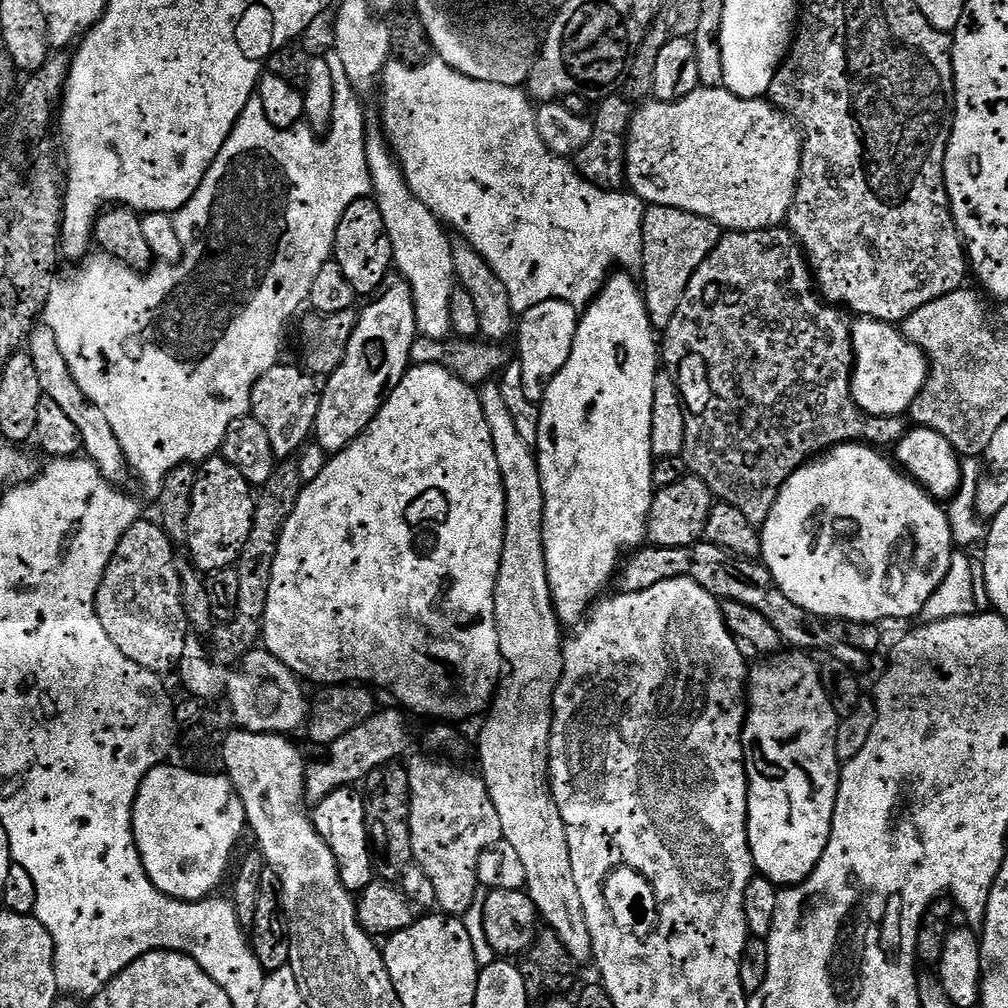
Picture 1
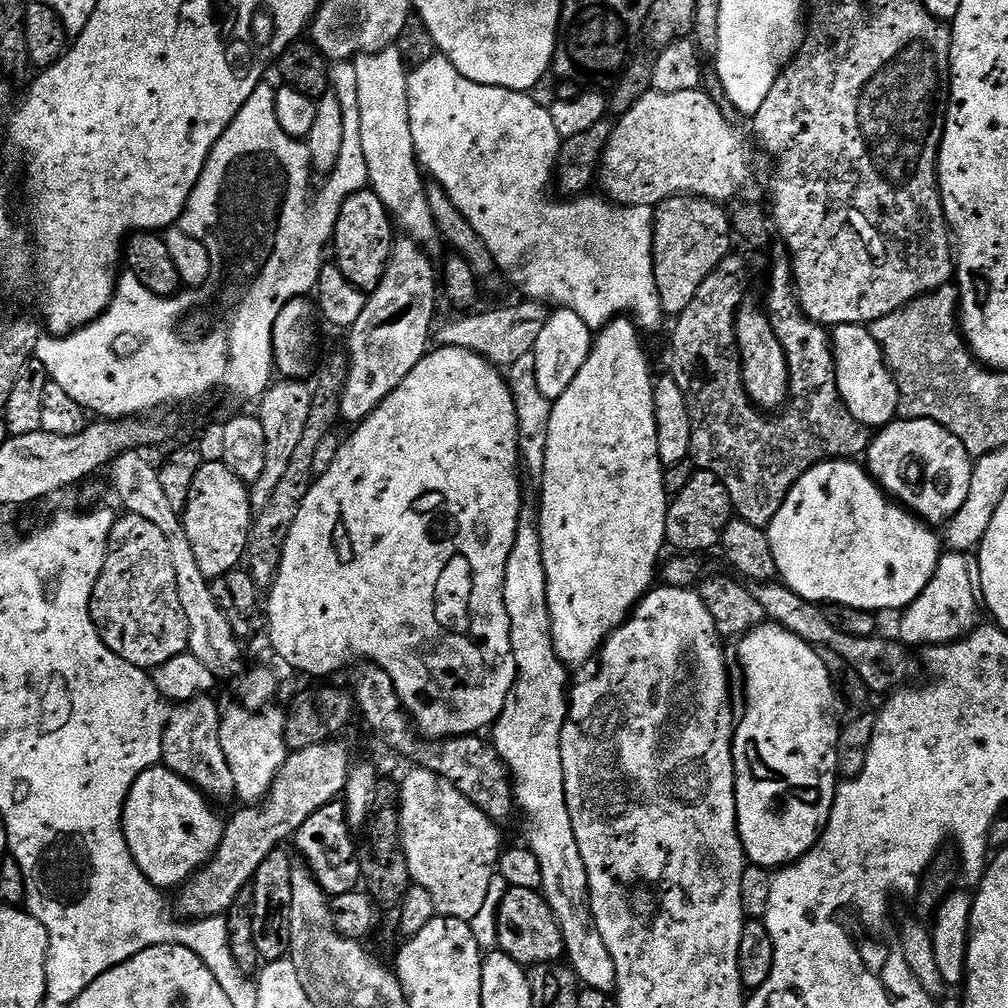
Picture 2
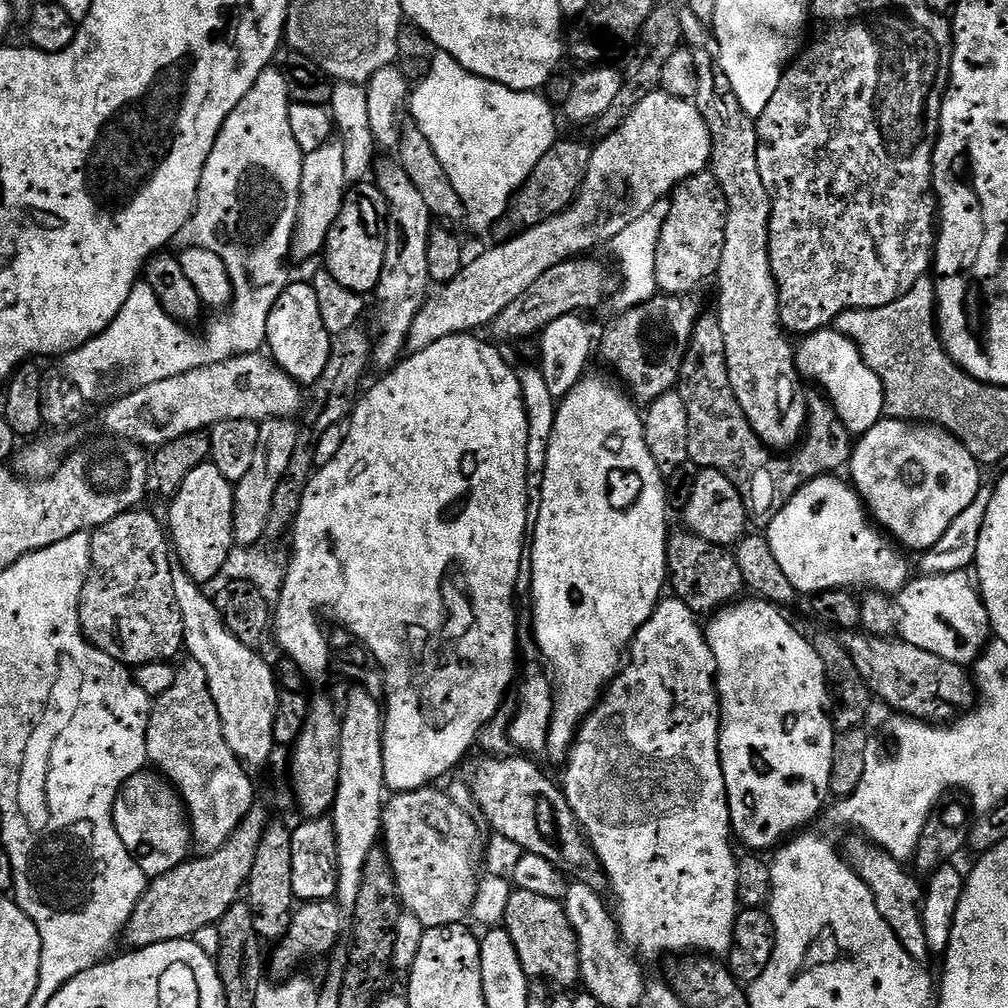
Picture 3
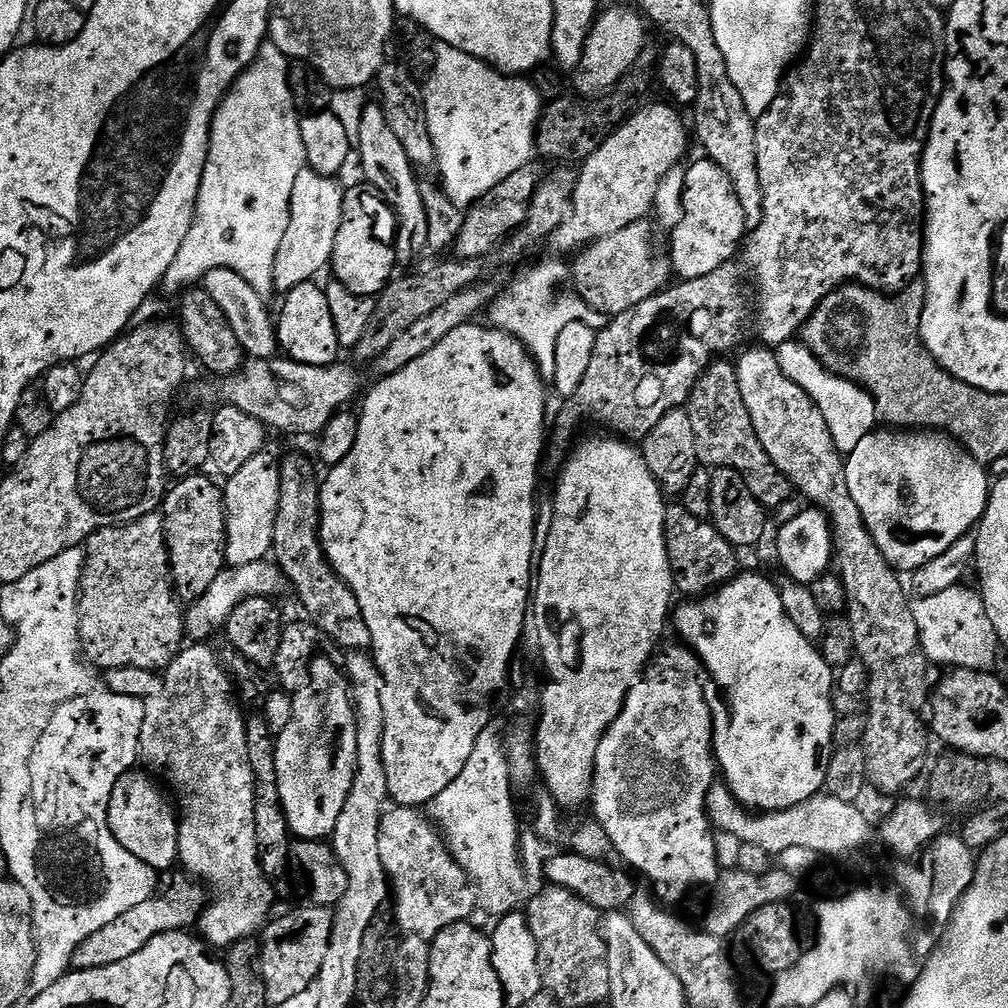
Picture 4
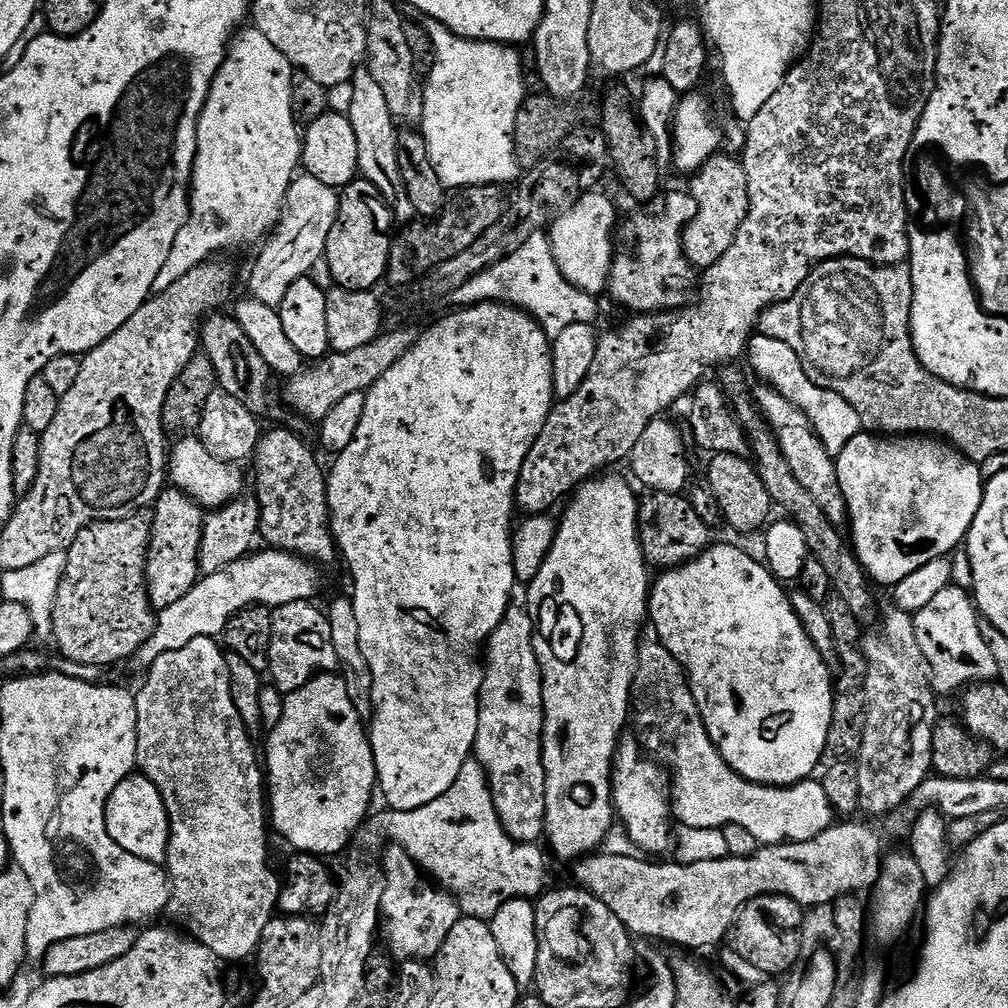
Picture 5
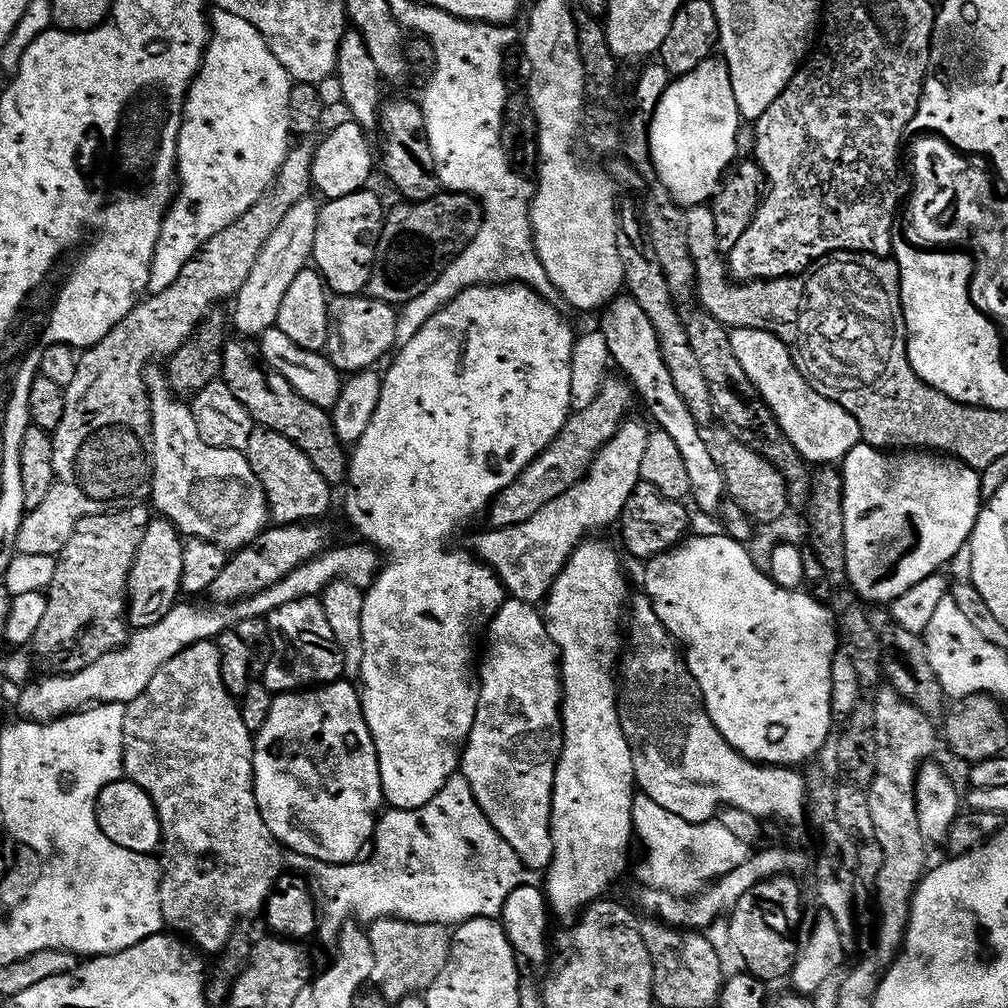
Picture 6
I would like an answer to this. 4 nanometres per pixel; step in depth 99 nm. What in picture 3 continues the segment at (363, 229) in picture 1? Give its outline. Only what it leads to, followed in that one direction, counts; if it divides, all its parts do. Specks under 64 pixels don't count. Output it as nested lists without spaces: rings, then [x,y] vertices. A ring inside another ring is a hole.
[[[349,191],[344,198],[344,205],[328,235],[328,243],[322,253],[326,270],[346,290],[361,294],[375,293],[382,278],[384,259],[388,253],[389,241],[386,228],[380,225],[381,201],[375,195],[367,196],[364,192]]]

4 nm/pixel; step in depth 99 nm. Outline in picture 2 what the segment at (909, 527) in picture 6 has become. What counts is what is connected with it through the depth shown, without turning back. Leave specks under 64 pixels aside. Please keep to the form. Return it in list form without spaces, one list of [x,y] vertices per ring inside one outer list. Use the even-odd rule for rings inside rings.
[[[895,419],[873,435],[866,453],[869,476],[891,499],[929,526],[947,525],[970,494],[973,457],[950,430],[933,420]]]

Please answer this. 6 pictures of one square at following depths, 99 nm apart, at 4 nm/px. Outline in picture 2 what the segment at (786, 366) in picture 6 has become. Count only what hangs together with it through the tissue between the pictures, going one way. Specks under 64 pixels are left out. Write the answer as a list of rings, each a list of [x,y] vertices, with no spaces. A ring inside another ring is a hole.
[[[837,324],[831,329],[832,354],[836,358],[836,381],[844,405],[869,430],[879,430],[898,416],[898,386],[884,360],[878,342],[863,324]]]

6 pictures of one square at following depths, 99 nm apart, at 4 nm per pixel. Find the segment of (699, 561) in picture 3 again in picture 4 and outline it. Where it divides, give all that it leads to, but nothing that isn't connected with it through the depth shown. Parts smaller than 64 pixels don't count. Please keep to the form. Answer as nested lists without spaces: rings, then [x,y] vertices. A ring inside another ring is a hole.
[[[682,505],[665,507],[664,510],[664,541],[668,551],[668,571],[672,577],[675,591],[685,592],[688,598],[711,591],[716,582],[723,583],[737,573],[737,549],[729,540],[718,534],[716,525],[707,519],[699,520],[694,513]]]

